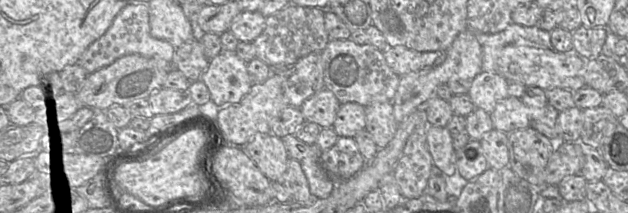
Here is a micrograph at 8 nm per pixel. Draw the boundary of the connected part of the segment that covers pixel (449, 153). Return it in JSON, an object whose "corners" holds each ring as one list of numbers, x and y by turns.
{"corners":[[428,126,427,144,435,170,449,179,455,179,455,150,452,134,446,127]]}

